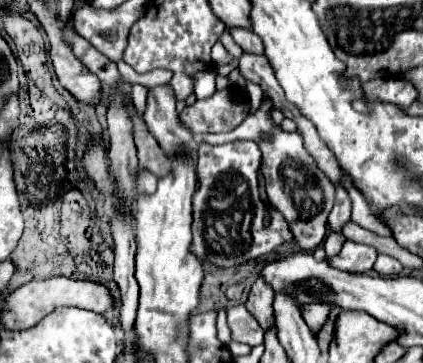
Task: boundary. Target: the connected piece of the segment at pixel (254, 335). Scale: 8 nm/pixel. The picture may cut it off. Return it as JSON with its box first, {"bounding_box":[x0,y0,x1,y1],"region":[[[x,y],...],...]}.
{"bounding_box":[227,305,263,347],"region":[[[235,305],[227,309],[229,327],[233,333],[233,341],[247,343],[251,347],[263,343],[263,329],[257,319],[245,309],[245,305]]]}

